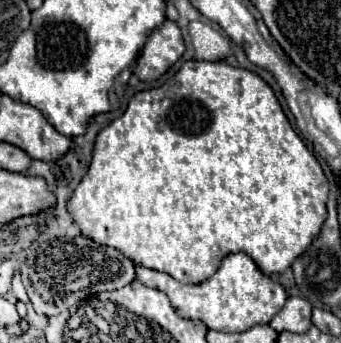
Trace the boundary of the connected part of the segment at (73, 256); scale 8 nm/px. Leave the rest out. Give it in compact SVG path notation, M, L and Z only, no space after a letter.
M61 236L39 244L35 248L33 262L25 264L21 274L35 312L51 316L69 310L91 294L111 292L131 284L135 280L135 262L123 256L119 250L101 246L91 238Z

